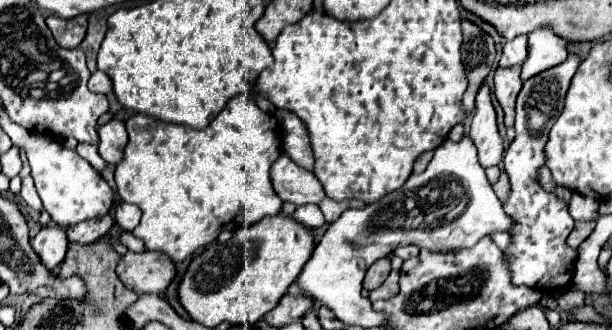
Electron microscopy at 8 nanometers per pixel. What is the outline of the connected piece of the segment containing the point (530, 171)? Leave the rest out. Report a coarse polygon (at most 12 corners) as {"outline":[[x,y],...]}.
{"outline":[[579,58],[523,82],[503,154],[511,282],[573,274],[565,200],[539,186]]}

